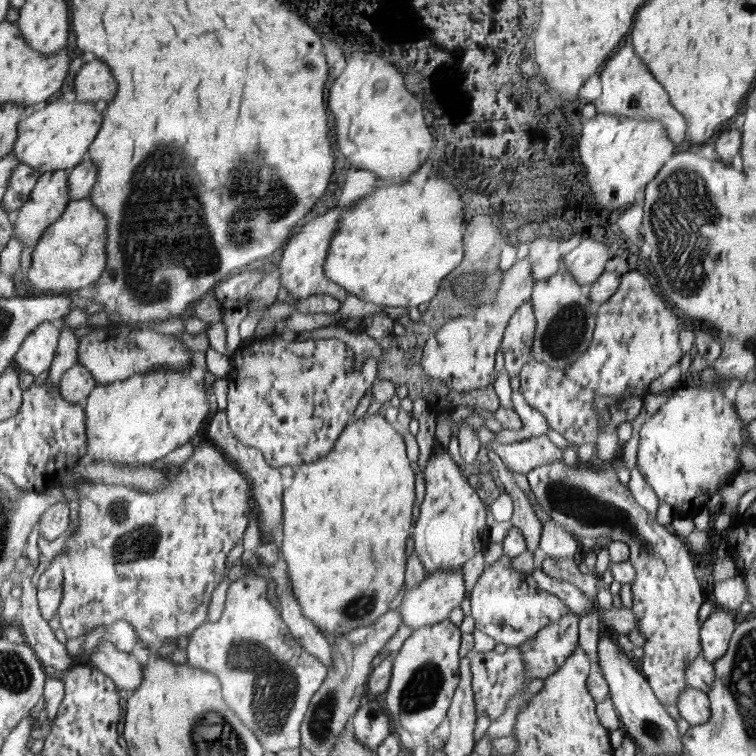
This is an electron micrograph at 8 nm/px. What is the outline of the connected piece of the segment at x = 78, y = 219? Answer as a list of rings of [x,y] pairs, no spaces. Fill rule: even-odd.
[[[86,198],[70,201],[68,208],[38,240],[32,251],[31,268],[26,277],[32,288],[46,295],[50,292],[78,291],[89,284],[96,283],[106,267],[106,242],[108,241],[108,222],[105,215]]]

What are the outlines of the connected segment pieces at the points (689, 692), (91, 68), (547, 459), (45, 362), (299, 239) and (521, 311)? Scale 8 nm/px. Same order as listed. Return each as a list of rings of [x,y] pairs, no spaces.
[[[686,686],[686,690],[680,694],[678,702],[678,714],[690,726],[704,725],[712,717],[712,704],[709,701],[707,692],[702,692],[697,688]]]
[[[92,60],[82,65],[74,82],[76,98],[79,101],[112,102],[118,92],[118,82],[114,80],[110,68],[100,60]]]
[[[546,434],[512,444],[502,444],[493,440],[482,444],[476,456],[476,460],[485,466],[490,465],[488,447],[500,456],[509,471],[520,474],[528,474],[533,468],[550,464],[552,461],[560,461],[563,453],[563,450],[556,447]]]
[[[43,322],[25,338],[17,356],[13,358],[13,366],[19,372],[28,372],[38,377],[49,370],[60,344],[61,327],[54,323]]]
[[[332,208],[332,212],[326,212],[324,216],[318,216],[316,220],[307,220],[301,225],[299,232],[290,238],[290,242],[283,248],[282,260],[278,267],[280,272],[281,286],[288,291],[288,297],[294,300],[307,299],[314,295],[328,295],[344,304],[347,293],[338,283],[325,276],[326,258],[329,257],[330,242],[340,230],[342,214],[346,208]]]
[[[522,304],[510,318],[509,328],[502,339],[505,368],[511,378],[518,376],[523,366],[531,359],[532,343],[537,321],[532,304]]]

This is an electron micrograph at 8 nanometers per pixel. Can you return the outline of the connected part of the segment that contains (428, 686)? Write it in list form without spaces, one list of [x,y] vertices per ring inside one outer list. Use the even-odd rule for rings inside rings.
[[[450,619],[416,629],[404,641],[393,658],[393,673],[388,685],[388,694],[382,697],[385,702],[384,710],[388,711],[390,716],[392,733],[397,734],[399,730],[408,730],[415,748],[423,744],[428,746],[428,736],[431,736],[440,724],[442,725],[446,712],[449,712],[448,706],[453,701],[452,696],[456,692],[458,680],[461,680],[461,670],[458,670],[458,664],[461,664],[458,656],[460,638],[462,638],[460,629]]]

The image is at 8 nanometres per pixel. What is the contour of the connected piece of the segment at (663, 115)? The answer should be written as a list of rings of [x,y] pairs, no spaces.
[[[626,38],[625,45],[600,70],[602,94],[596,101],[597,112],[633,119],[660,120],[660,122],[665,123],[669,137],[677,146],[687,139],[688,120],[684,120],[684,116],[674,110],[668,91],[661,83],[658,84],[654,80],[654,76],[650,74],[646,64],[634,54],[636,51],[632,42],[633,40],[630,38]]]

